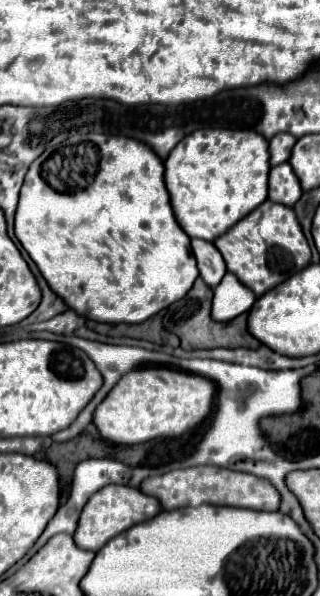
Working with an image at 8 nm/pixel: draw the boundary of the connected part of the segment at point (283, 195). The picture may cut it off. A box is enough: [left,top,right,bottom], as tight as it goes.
[269,162,303,206]

